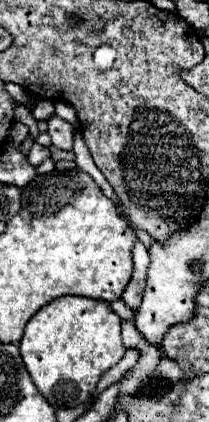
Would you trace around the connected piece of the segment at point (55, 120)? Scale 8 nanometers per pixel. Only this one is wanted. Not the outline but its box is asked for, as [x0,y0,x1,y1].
[47,116,73,150]

